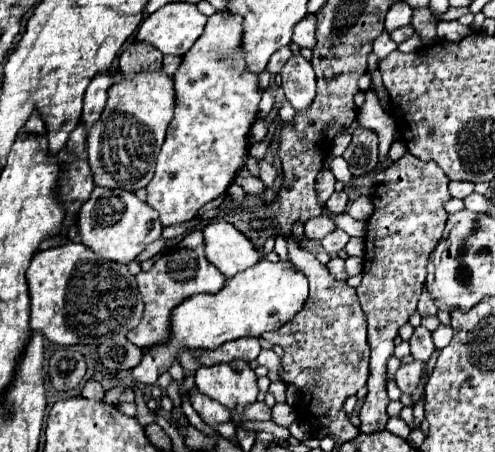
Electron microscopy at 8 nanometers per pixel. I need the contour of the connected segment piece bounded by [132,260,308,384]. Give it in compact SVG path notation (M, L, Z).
M260 260L252 268L236 274L226 280L226 286L216 294L196 294L184 300L178 308L174 308L170 328L172 338L168 344L154 346L143 353L142 362L132 370L134 378L144 384L154 384L156 378L167 372L171 363L177 362L178 350L182 346L188 348L218 348L224 342L256 336L260 338L264 332L278 330L286 322L290 322L304 306L308 298L308 278L304 272L294 268L290 260L268 262Z

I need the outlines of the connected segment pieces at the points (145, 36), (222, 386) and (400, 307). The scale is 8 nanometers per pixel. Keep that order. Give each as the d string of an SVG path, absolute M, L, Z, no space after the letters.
M172 2L148 14L136 38L154 44L162 54L186 54L204 32L206 16L186 2Z
M234 360L226 366L204 366L194 374L194 380L204 396L224 404L228 410L242 412L244 406L256 402L258 396L256 374L242 360Z
M406 152L400 160L394 160L384 168L384 180L370 196L374 214L368 218L362 270L364 280L356 288L360 306L368 318L368 344L372 348L370 378L366 384L368 394L360 408L360 432L364 434L384 430L388 424L386 406L390 398L386 394L386 364L394 354L394 338L398 336L400 326L408 324L410 316L416 312L426 280L428 256L442 238L444 224L448 220L444 204L452 198L448 184L448 176L436 162L418 160Z

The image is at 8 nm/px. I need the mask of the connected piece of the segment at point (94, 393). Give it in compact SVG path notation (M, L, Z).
M88 380L86 386L82 388L82 396L84 398L98 398L98 400L102 400L104 398L104 388L102 388L102 384L98 380Z

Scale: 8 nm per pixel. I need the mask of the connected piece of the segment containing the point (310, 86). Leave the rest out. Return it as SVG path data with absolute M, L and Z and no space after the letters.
M292 56L282 72L282 88L286 92L286 98L294 106L296 112L304 112L312 106L314 94L316 94L316 76L312 70L312 64L304 56Z

